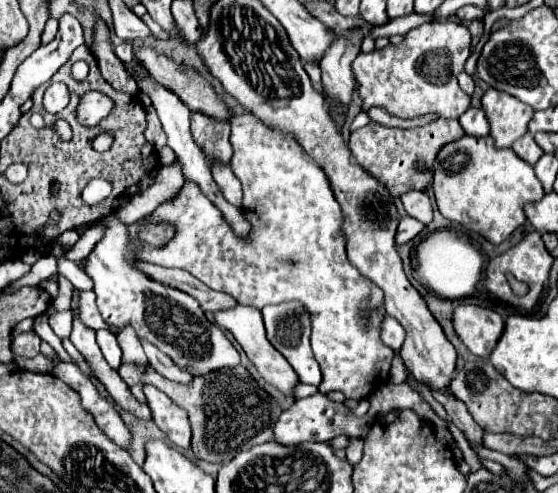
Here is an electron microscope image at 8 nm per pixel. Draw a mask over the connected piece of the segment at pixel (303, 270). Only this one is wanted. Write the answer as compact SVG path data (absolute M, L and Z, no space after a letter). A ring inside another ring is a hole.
M238 115L230 121L230 143L234 149L232 169L242 183L242 215L252 225L248 237L234 235L224 215L212 205L212 201L200 193L194 181L184 181L174 199L156 207L150 215L128 225L130 249L140 261L156 263L162 267L178 267L192 273L204 285L214 291L228 293L242 305L254 305L262 309L270 303L302 301L312 315L312 351L320 363L322 393L342 391L346 397L364 399L372 391L374 379L390 377L390 363L394 351L380 339L384 321L384 293L368 277L364 277L346 257L346 237L342 233L342 209L330 193L330 181L326 173L312 161L312 157L296 143L290 133L264 125L254 115ZM168 223L174 227L174 237L164 247L154 247L138 237L144 225Z

